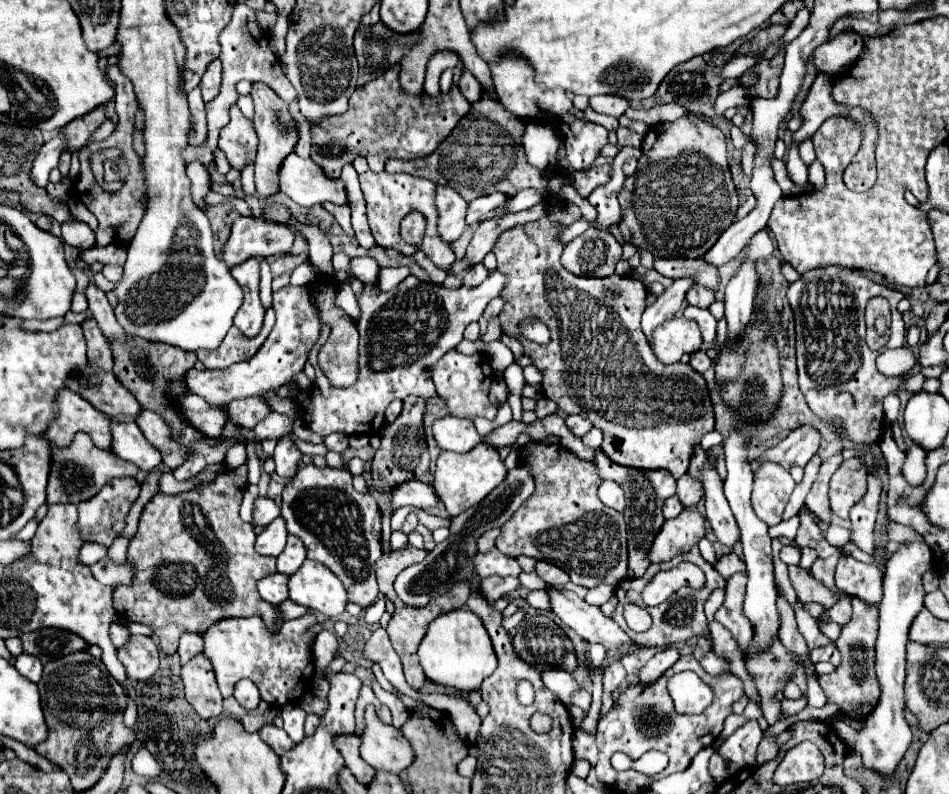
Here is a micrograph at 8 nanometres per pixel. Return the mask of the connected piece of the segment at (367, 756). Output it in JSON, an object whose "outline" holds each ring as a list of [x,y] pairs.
{"outline":[[[371,705],[365,707],[365,729],[359,735],[359,741],[359,753],[373,769],[383,769],[399,775],[411,765],[411,745],[399,729],[383,723]]]}

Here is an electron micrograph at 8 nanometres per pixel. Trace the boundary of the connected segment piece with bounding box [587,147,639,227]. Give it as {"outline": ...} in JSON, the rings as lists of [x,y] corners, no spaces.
{"outline":[[[623,147],[619,151],[619,155],[613,159],[613,173],[611,173],[611,179],[609,183],[597,187],[593,193],[591,193],[587,200],[597,211],[597,219],[595,223],[599,227],[609,227],[611,223],[619,223],[621,219],[621,209],[619,209],[619,201],[617,201],[617,195],[623,187],[623,181],[625,181],[625,175],[623,175],[623,163],[625,159],[637,159],[639,157],[639,149],[633,149],[633,147]]]}

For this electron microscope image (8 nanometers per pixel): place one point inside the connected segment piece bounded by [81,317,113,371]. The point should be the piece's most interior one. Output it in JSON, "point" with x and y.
{"point":[98,351]}

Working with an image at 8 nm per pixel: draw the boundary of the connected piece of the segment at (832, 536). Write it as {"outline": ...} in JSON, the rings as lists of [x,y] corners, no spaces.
{"outline":[[[831,525],[829,531],[827,531],[827,535],[825,535],[825,539],[831,541],[833,545],[843,547],[849,541],[849,531],[843,529],[843,527],[839,527],[839,525]]]}

